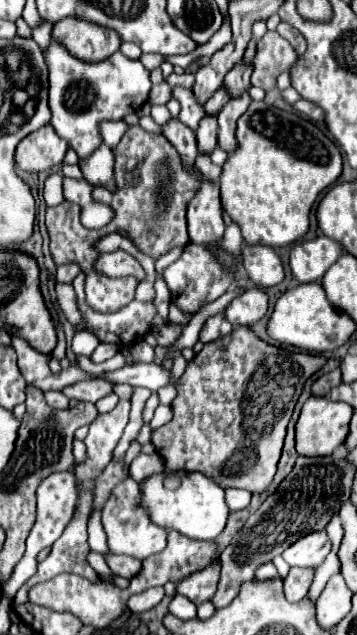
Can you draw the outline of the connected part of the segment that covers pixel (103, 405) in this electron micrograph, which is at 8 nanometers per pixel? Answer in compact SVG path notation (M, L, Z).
M112 393L98 400L95 405L99 413L106 413L113 410L118 402L119 397Z

